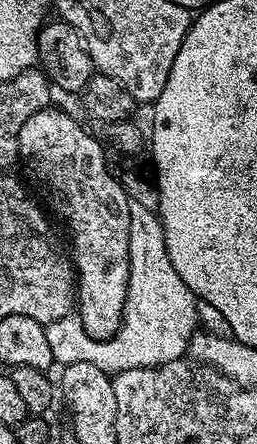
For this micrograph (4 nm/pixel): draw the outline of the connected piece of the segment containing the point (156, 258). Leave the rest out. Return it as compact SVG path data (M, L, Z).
M138 205L130 208L130 280L126 290L126 304L122 314L122 324L112 339L94 339L84 329L77 313L60 317L56 321L45 324L48 333L48 346L52 349L55 364L65 365L76 361L85 361L88 365L96 365L96 369L107 373L117 373L128 369L148 369L168 365L172 361L183 358L186 350L192 347L191 339L199 330L197 305L199 300L188 289L186 280L172 269L172 261L168 257L166 238L162 228L162 220L153 210Z

